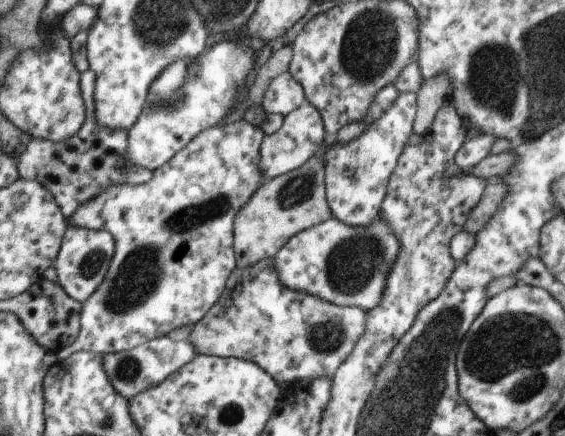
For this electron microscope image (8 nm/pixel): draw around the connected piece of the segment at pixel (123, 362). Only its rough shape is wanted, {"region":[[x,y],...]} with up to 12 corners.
{"region":[[165,336],[101,356],[126,399],[179,372],[197,354]]}

